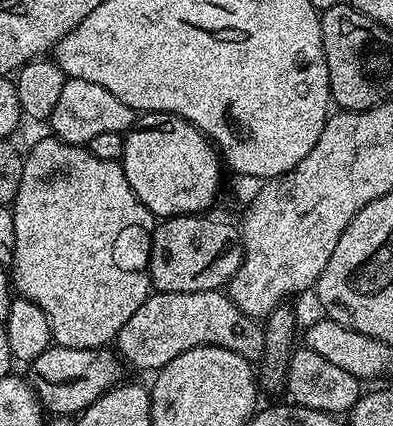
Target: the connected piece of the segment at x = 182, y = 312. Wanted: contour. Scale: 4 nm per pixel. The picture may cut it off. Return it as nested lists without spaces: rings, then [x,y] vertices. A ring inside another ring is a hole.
[[[222,289],[193,292],[152,292],[147,295],[141,308],[137,308],[137,312],[133,312],[133,316],[129,316],[129,320],[125,320],[121,332],[115,337],[113,346],[120,359],[128,367],[136,366],[139,370],[157,372],[165,364],[169,364],[169,360],[181,356],[181,352],[189,352],[198,346],[229,348],[233,352],[237,352],[237,356],[255,364],[263,356],[265,336],[262,325],[256,319],[250,318],[249,315],[242,314],[234,300]]]

